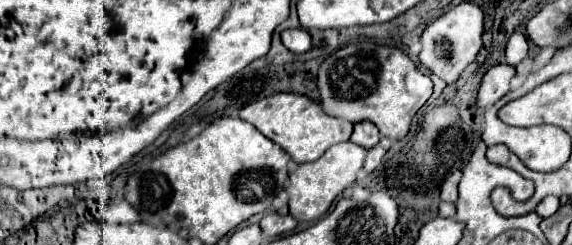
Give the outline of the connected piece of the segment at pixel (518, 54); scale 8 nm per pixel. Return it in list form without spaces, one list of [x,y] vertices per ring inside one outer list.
[[[515,32],[515,34],[509,38],[507,48],[505,48],[505,64],[517,66],[517,64],[527,56],[527,50],[529,50],[529,42],[527,42],[525,34]]]

